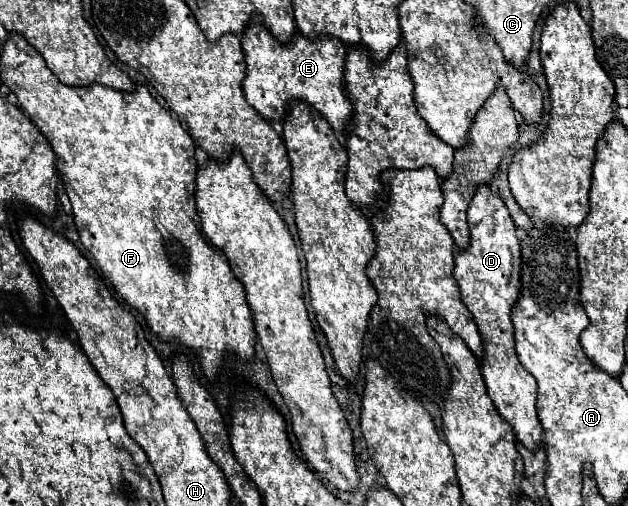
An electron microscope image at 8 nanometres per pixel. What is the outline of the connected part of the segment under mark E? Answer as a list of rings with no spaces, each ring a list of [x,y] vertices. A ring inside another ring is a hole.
[[[251,21],[241,37],[241,47],[245,53],[247,63],[247,77],[243,81],[243,93],[245,99],[265,121],[279,121],[283,123],[283,117],[289,111],[289,105],[293,101],[305,101],[313,109],[317,109],[327,123],[331,123],[331,129],[345,135],[349,131],[349,119],[353,119],[353,105],[349,103],[349,97],[345,93],[345,55],[347,47],[337,37],[319,37],[317,41],[309,41],[303,35],[295,33],[293,41],[287,45],[277,43],[273,35],[267,31],[267,27],[261,21]]]

